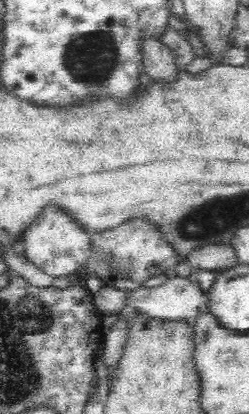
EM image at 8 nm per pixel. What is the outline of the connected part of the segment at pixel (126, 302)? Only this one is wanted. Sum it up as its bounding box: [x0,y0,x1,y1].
[123,276,206,320]

